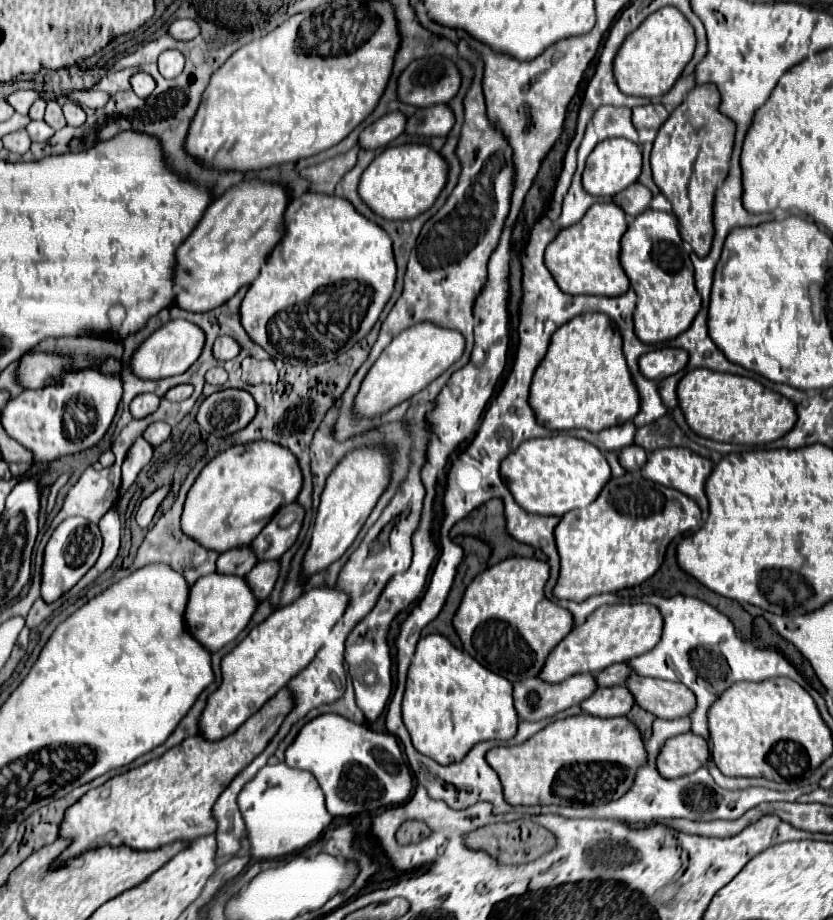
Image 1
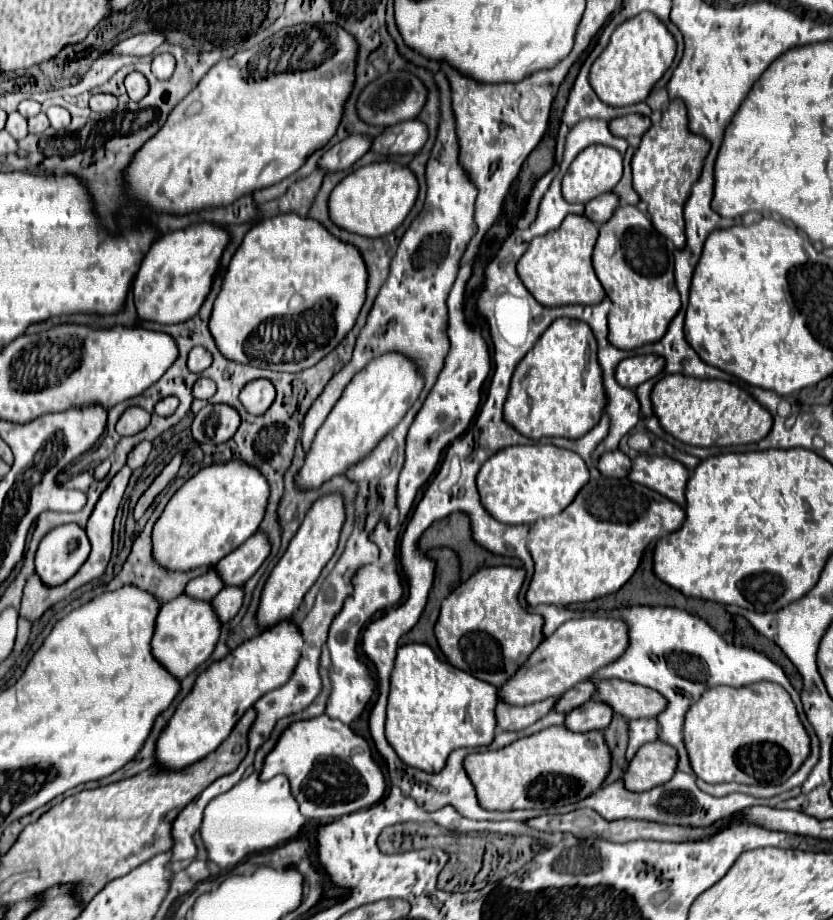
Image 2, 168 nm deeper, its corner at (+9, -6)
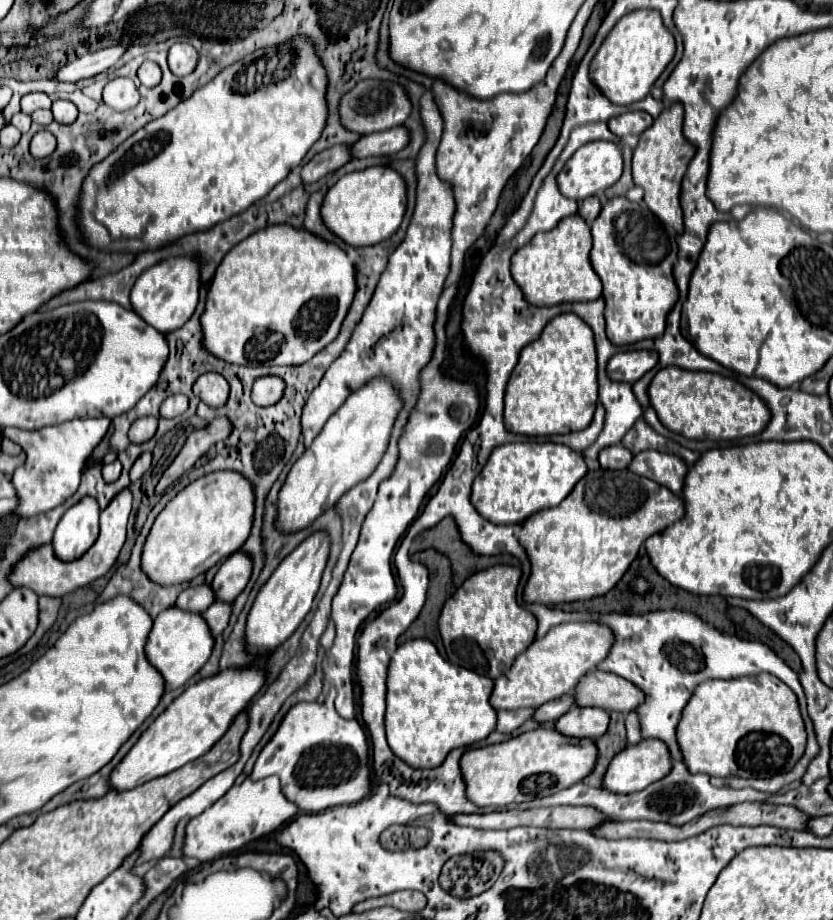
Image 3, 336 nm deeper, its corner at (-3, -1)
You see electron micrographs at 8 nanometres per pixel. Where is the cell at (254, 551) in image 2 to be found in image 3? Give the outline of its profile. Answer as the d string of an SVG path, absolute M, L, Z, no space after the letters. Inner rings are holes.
M237 551L231 557L227 557L227 561L219 567L217 575L211 581L213 593L217 595L215 601L223 601L223 603L231 603L247 585L251 577L251 559Z

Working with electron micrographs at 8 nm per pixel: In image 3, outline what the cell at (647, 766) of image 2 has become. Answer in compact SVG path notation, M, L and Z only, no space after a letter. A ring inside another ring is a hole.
M643 739L637 745L629 745L623 751L619 751L611 761L609 767L603 775L601 789L613 791L613 793L635 793L641 791L643 787L663 779L671 771L671 759L665 743L659 739Z

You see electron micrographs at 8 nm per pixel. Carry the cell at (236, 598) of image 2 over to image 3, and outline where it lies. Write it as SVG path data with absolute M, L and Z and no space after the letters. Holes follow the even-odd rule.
M215 601L213 607L209 607L207 611L201 613L201 617L209 625L213 637L217 637L227 627L229 615L231 615L231 605L229 603L221 603L221 601Z

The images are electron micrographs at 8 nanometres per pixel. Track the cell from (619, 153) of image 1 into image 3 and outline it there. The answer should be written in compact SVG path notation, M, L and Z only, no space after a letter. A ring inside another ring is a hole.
M589 141L583 147L579 147L571 159L565 163L565 167L557 175L557 187L561 195L581 201L591 195L601 195L607 187L617 183L617 179L623 173L623 155L621 149L611 141Z

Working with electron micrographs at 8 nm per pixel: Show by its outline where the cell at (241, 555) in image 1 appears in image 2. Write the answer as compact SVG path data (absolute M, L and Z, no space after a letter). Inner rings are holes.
M209 570L197 578L193 578L187 588L185 588L185 594L193 596L193 598L199 598L199 600L211 600L213 596L217 596L217 592L225 586L225 582L221 580L221 576L217 574L217 570Z

